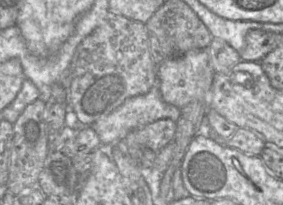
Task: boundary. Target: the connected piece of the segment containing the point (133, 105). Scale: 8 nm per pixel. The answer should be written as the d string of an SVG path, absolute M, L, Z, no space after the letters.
M157 84L149 92L131 97L90 126L103 145L121 146L124 138L132 130L160 119L170 119L176 122L180 116L179 108L162 99Z

